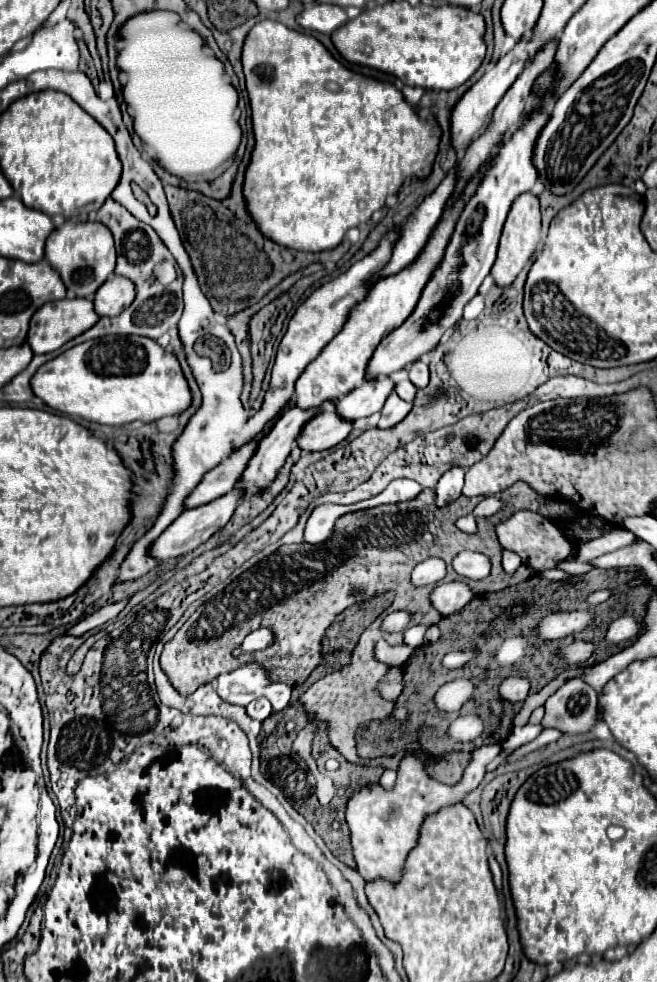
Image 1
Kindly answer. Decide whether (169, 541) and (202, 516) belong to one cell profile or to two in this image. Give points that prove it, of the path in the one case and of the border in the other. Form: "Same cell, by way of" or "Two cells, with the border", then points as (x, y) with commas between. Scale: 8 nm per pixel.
Same cell, by way of (185, 526)

